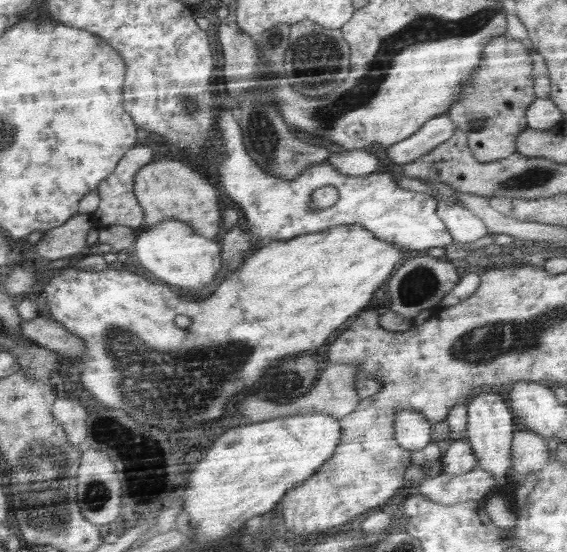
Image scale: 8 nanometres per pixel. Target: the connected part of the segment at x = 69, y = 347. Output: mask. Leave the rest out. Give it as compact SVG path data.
M52 313L39 314L35 320L22 324L22 334L46 348L58 350L66 357L80 359L84 355L84 338L72 334L64 324L57 321Z

